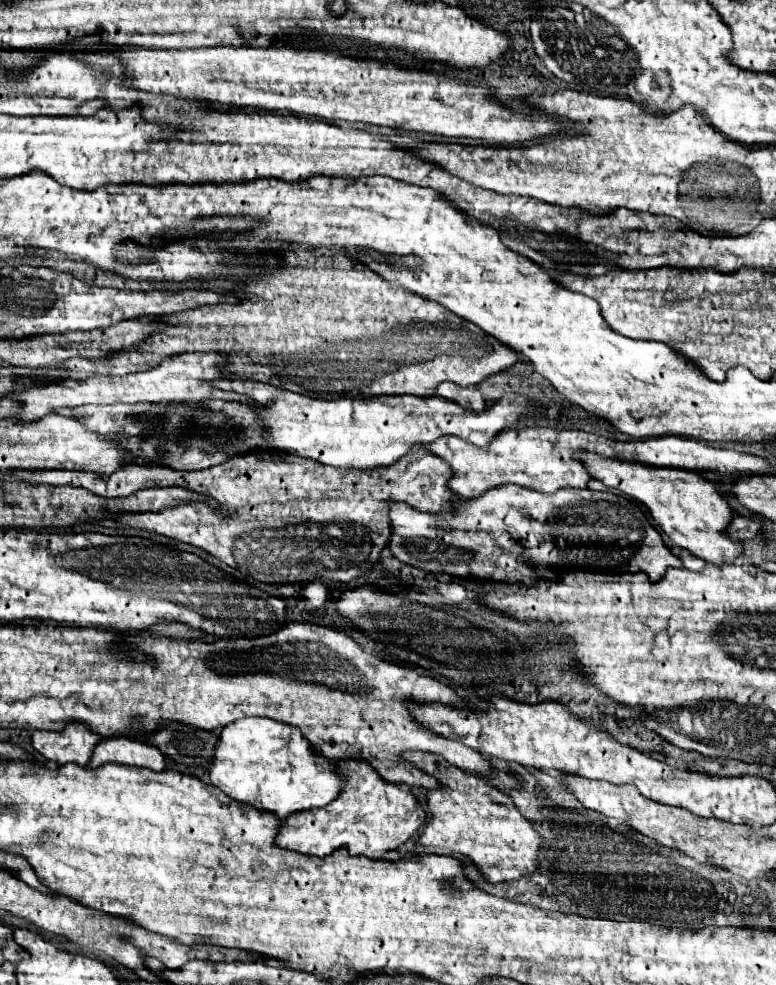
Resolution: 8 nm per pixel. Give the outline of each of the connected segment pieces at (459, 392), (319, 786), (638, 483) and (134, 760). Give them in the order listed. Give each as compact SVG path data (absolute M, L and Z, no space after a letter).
M443 382L443 384L437 388L435 396L445 398L445 400L449 400L449 402L455 402L455 404L459 404L459 406L471 410L471 412L481 412L481 410L485 408L485 400L483 400L481 392L479 392L475 386L461 388L461 386L455 386L455 384L451 384L451 382Z
M243 718L221 728L207 774L211 784L233 800L273 812L279 820L297 812L323 808L343 788L343 778L335 774L335 764L323 760L323 756L315 756L297 728L271 718Z
M587 452L585 468L591 478L603 482L609 488L615 488L641 504L645 504L653 516L653 520L677 546L687 548L695 556L711 562L715 566L723 566L723 560L737 558L743 552L739 542L729 540L721 530L731 522L731 508L723 496L717 494L715 486L707 482L701 474L681 468L657 468L631 460L605 458L593 452Z
M111 738L103 740L95 746L93 756L89 760L89 768L97 768L107 762L127 764L127 766L139 766L149 768L155 772L165 770L165 756L159 752L159 748L145 744L135 738Z

